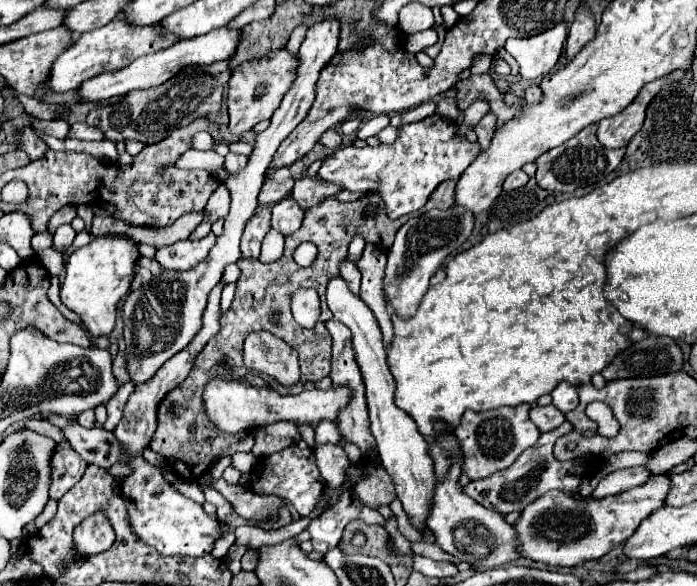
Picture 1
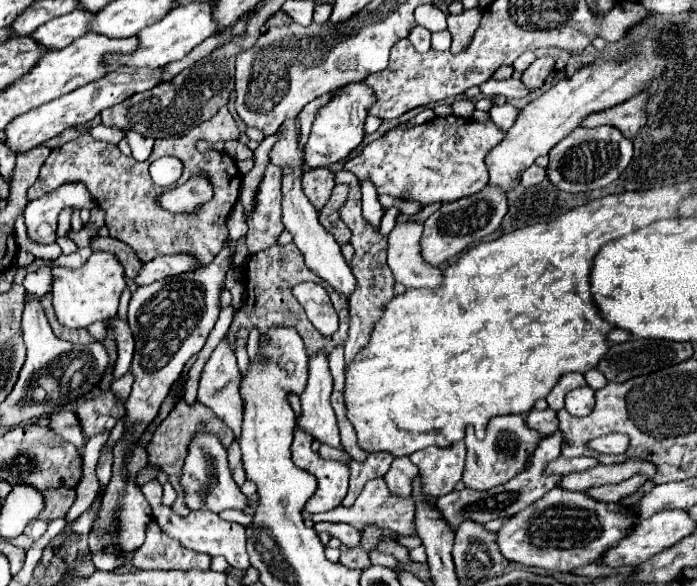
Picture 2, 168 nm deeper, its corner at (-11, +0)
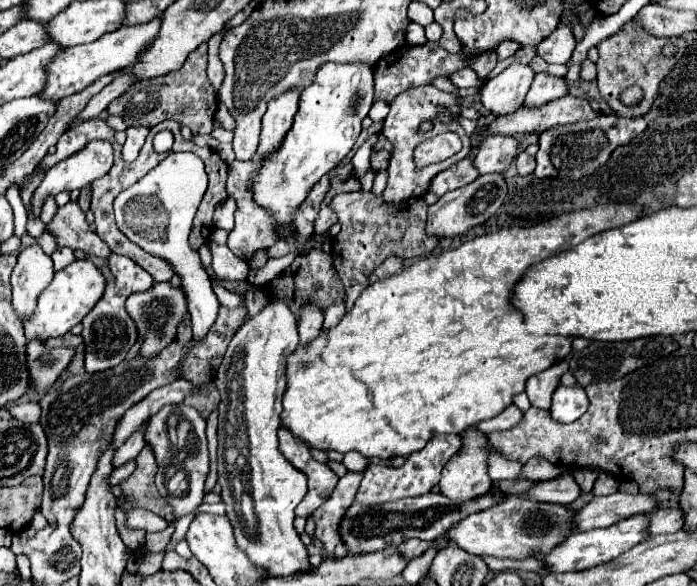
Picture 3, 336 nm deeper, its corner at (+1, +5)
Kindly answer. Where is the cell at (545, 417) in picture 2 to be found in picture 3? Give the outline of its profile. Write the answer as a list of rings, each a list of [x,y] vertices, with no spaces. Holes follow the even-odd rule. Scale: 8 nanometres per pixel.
[[[508,405],[500,415],[488,419],[488,421],[480,421],[474,429],[482,431],[482,433],[492,433],[492,431],[504,431],[504,429],[512,429],[518,421],[522,419],[522,411],[516,405]]]

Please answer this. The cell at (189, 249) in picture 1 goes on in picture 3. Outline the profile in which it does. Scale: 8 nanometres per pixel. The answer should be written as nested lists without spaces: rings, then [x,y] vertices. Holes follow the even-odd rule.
[[[112,253],[108,257],[108,265],[110,265],[110,271],[114,275],[114,281],[106,281],[106,291],[104,291],[102,299],[96,303],[96,307],[82,321],[82,325],[84,325],[82,339],[84,339],[84,345],[86,345],[84,367],[86,367],[88,373],[106,371],[106,369],[116,367],[118,363],[122,363],[126,359],[130,347],[138,339],[138,331],[136,331],[136,323],[128,315],[124,303],[126,303],[128,295],[146,291],[152,285],[152,275],[124,255]]]

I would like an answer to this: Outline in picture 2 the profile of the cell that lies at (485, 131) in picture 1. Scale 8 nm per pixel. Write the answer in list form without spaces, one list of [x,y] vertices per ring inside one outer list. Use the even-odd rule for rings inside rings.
[[[512,104],[492,106],[492,108],[490,108],[490,118],[492,118],[492,122],[494,122],[500,130],[504,130],[504,132],[514,124],[516,116],[518,116],[518,108],[514,108]]]

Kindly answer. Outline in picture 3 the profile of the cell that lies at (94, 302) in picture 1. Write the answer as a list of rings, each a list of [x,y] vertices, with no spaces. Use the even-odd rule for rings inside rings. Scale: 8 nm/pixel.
[[[90,259],[74,261],[66,269],[56,271],[52,283],[40,293],[36,311],[24,321],[26,339],[28,341],[38,339],[46,343],[50,337],[62,337],[64,333],[68,333],[74,325],[78,325],[92,311],[92,307],[102,297],[104,287],[106,287],[106,279]]]

